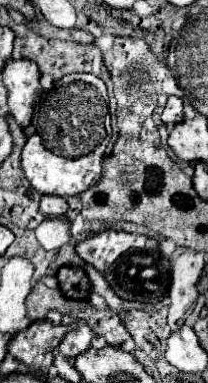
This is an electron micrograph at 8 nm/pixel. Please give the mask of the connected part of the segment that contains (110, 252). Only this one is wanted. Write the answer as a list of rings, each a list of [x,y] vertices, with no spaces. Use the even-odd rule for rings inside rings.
[[[106,229],[86,241],[80,241],[76,247],[76,253],[86,263],[96,267],[102,273],[102,277],[110,283],[114,293],[126,301],[158,303],[168,295],[170,267],[166,267],[162,263],[162,253],[158,249],[158,241],[152,237]],[[146,283],[152,283],[152,287],[146,287]]]

